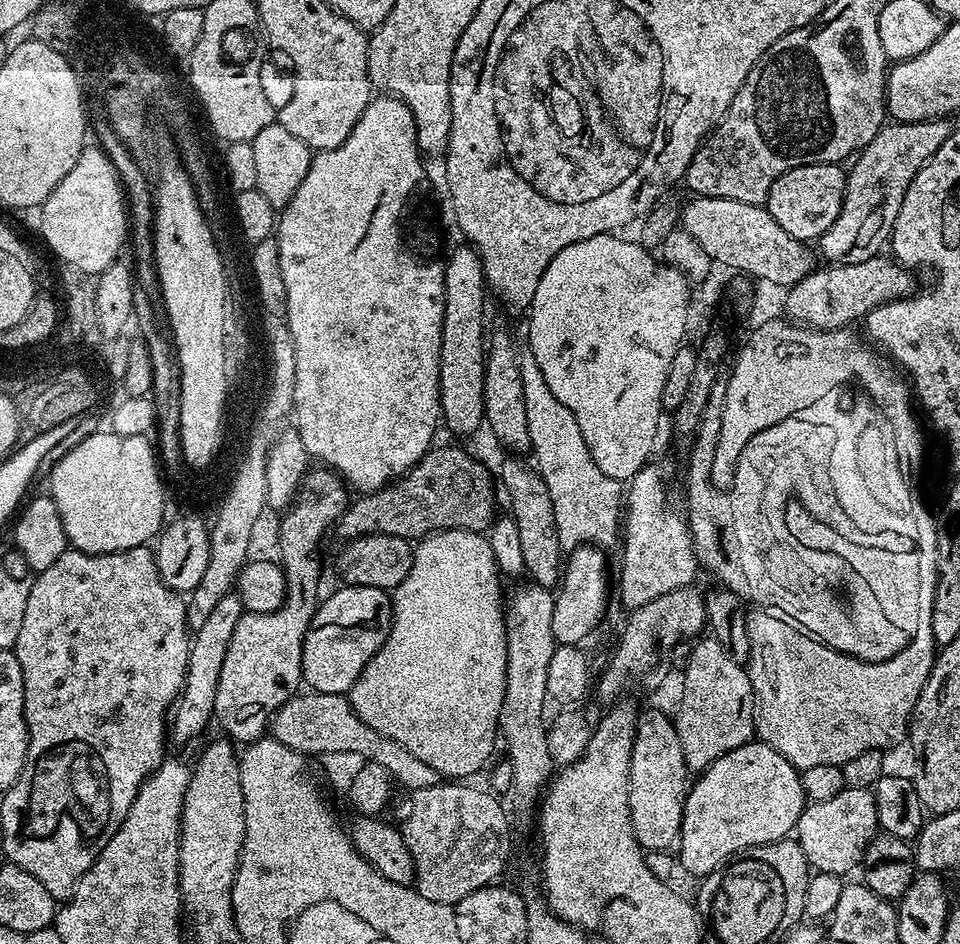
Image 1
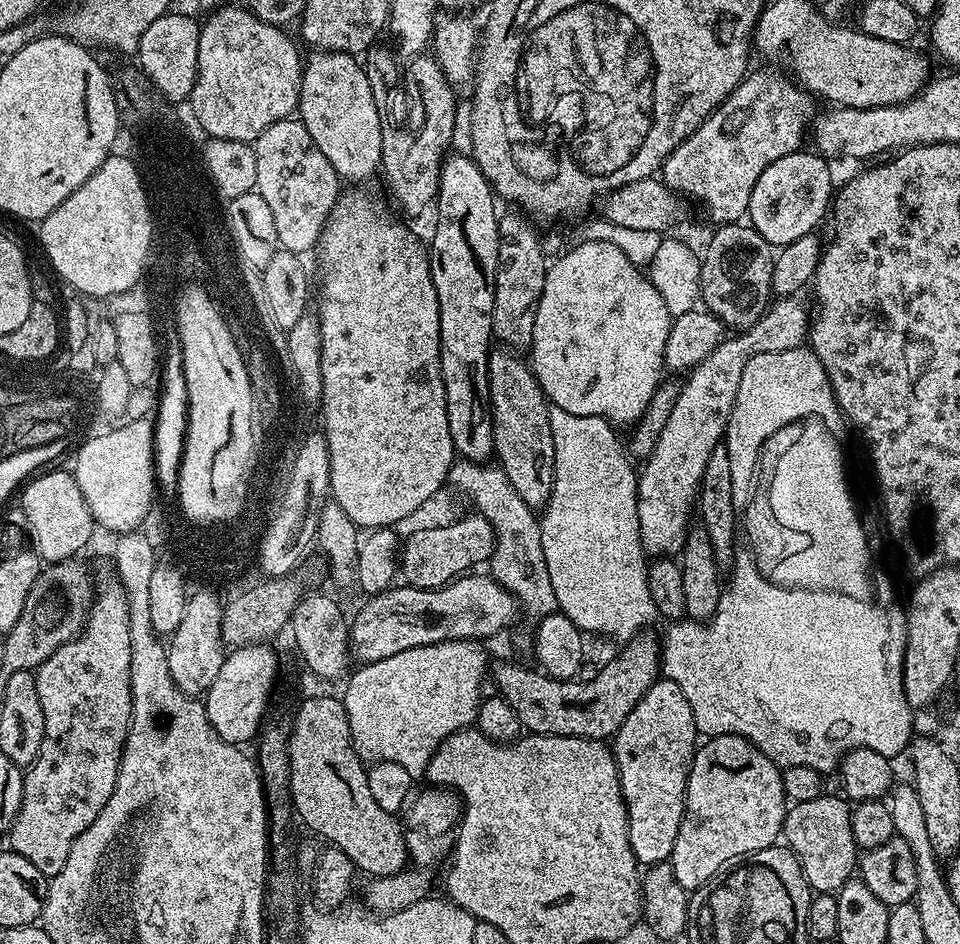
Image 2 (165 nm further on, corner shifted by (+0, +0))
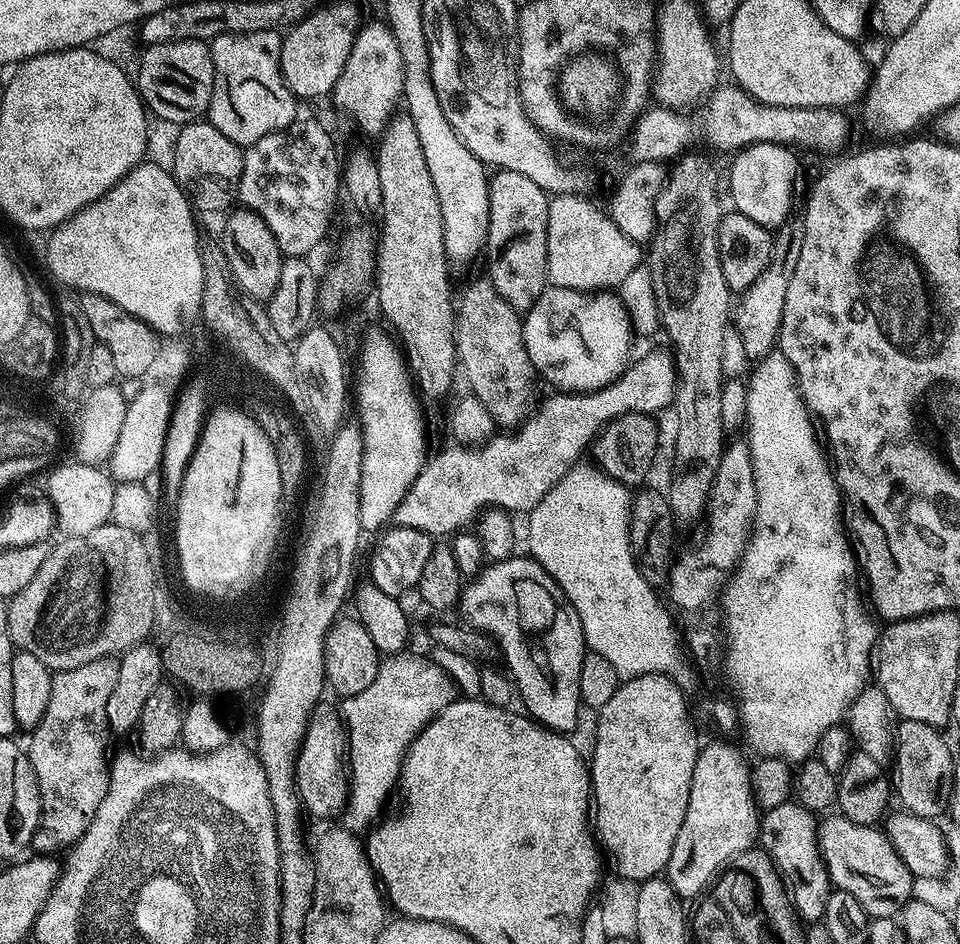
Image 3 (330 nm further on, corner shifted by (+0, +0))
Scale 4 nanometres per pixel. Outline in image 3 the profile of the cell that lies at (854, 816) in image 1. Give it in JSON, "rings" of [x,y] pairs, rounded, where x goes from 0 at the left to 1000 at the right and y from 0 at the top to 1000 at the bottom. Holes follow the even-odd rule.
{"rings":[[[828,850],[799,857],[792,865],[790,894],[807,913],[814,930],[817,931],[821,947],[825,951],[825,960],[834,976],[857,976],[860,956],[869,944],[869,938],[863,928],[858,906],[854,904],[851,865]]]}

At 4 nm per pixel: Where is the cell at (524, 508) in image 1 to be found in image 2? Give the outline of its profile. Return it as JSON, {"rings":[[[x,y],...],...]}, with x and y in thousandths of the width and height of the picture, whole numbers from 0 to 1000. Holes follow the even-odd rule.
{"rings":[[[521,371],[525,373],[509,372],[508,374],[508,430],[513,438],[513,472],[515,476],[516,486],[519,488],[519,495],[527,502],[527,506],[531,511],[531,515],[535,515],[535,519],[540,519],[540,523],[544,523],[544,532],[548,532],[556,540],[566,539],[570,534],[573,523],[575,522],[575,512],[577,511],[577,464],[573,456],[573,439],[571,438],[571,429],[573,427],[563,407],[558,403],[558,398],[554,395],[553,389],[549,385],[546,386],[541,381],[539,374],[533,371]]]}

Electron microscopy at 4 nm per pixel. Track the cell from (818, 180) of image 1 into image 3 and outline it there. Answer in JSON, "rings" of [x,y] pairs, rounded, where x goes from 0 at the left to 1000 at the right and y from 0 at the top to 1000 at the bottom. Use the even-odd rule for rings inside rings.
{"rings":[[[783,153],[770,158],[761,166],[763,188],[758,191],[763,212],[767,215],[764,216],[766,224],[777,227],[777,231],[785,231],[785,235],[796,242],[811,243],[824,230],[821,228],[829,208],[829,185],[833,182],[833,174],[828,163],[824,156],[815,153]]]}

